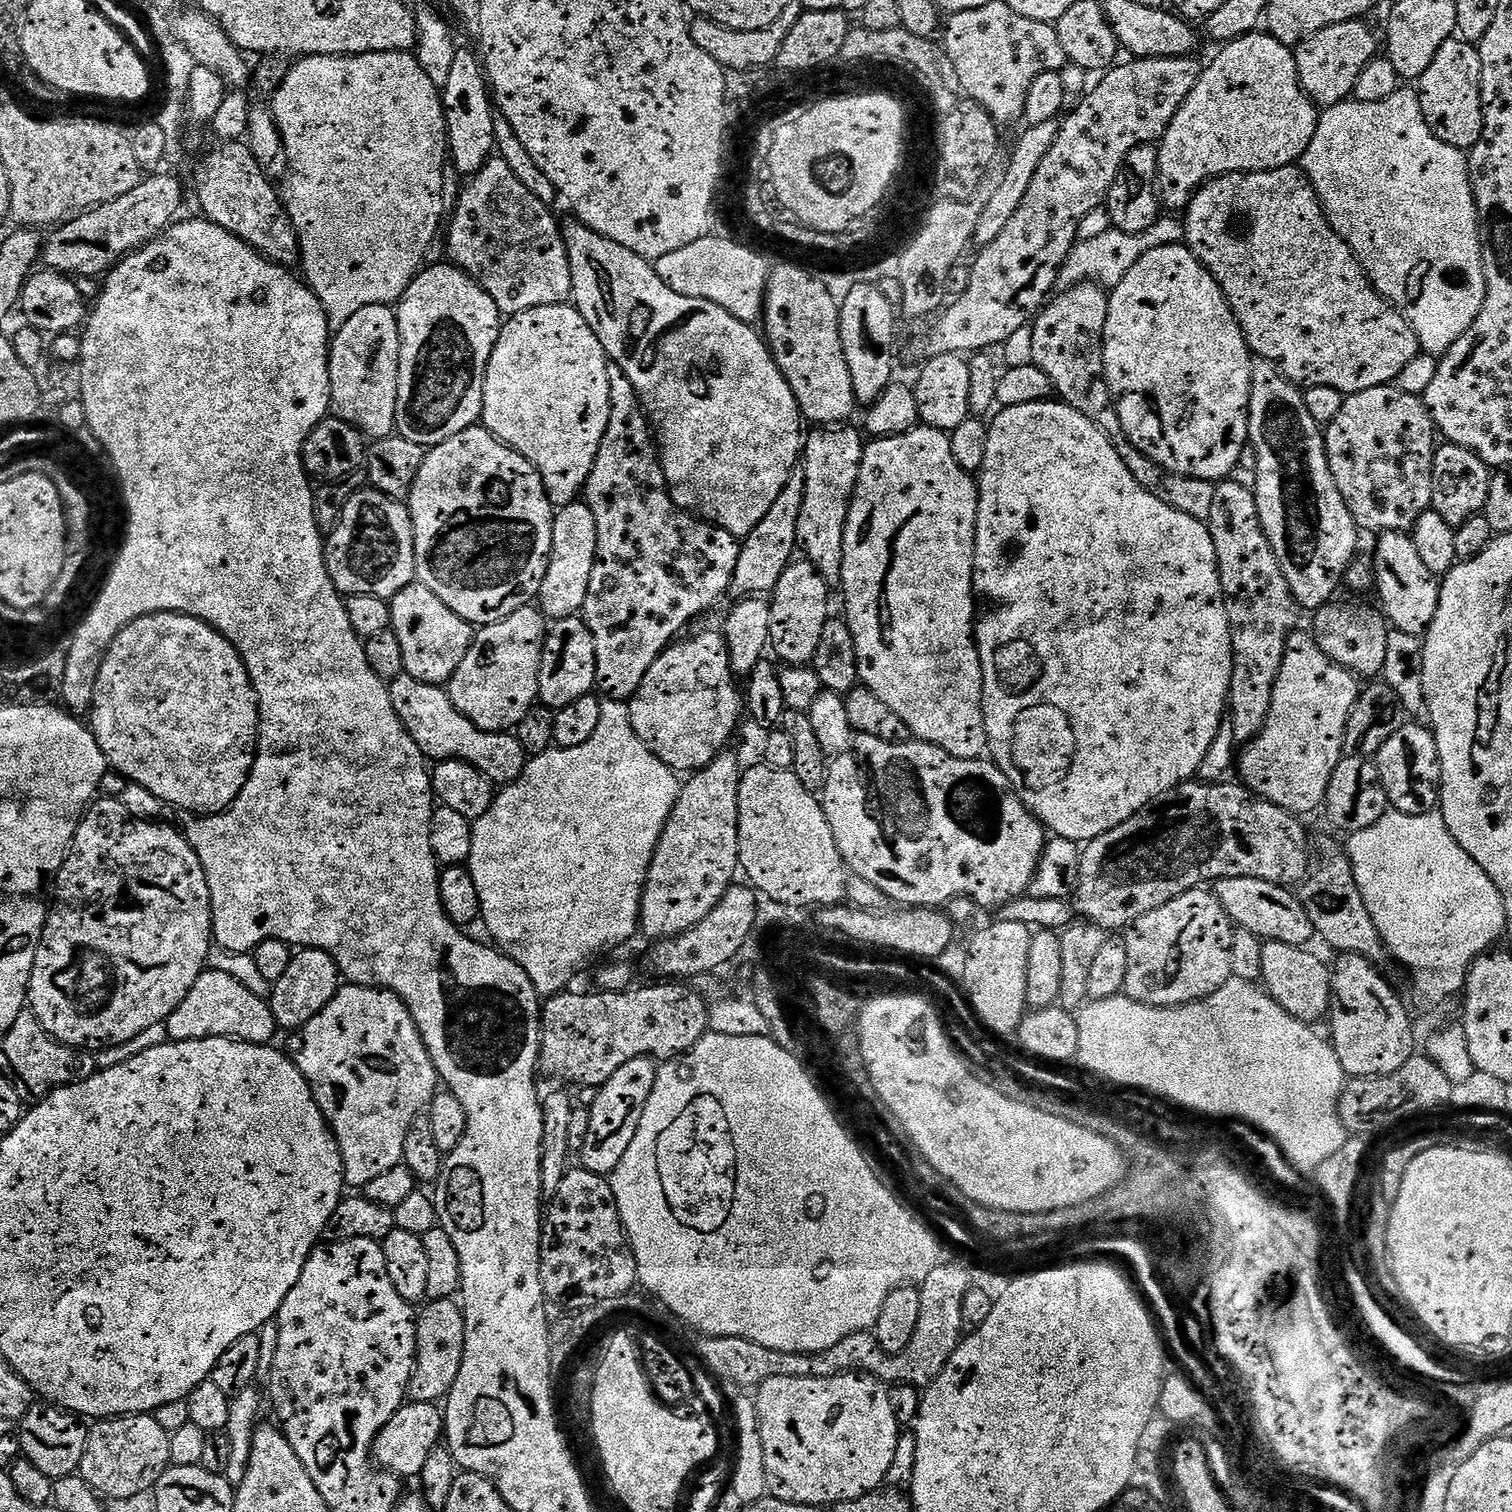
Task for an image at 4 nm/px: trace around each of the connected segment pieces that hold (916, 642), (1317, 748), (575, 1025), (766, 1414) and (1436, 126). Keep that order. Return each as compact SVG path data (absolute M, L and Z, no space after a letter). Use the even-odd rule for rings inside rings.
M917 426L897 436L882 436L873 439L865 447L860 463L860 473L856 489L852 495L852 505L848 507L848 521L844 531L844 553L842 554L842 574L839 587L844 588L844 608L848 611L846 621L853 635L856 651L859 683L870 689L902 722L906 722L909 733L917 741L933 744L946 754L963 760L979 760L987 753L988 739L984 725L984 675L980 652L976 648L977 597L974 595L974 546L976 545L976 519L978 518L978 498L980 489L973 473L962 470L954 453L950 450L950 435L941 428Z
M1311 631L1291 632L1284 647L1278 678L1274 682L1274 694L1264 729L1253 740L1247 741L1245 748L1248 749L1238 756L1239 779L1244 787L1251 790L1253 796L1261 796L1264 800L1274 802L1274 806L1293 814L1312 812L1319 804L1321 807L1328 798L1330 778L1344 756L1346 722L1361 691L1361 681L1329 658L1320 649Z
M656 982L653 988L640 988L627 992L593 992L572 994L565 990L549 997L541 1009L541 1038L539 1071L554 1078L566 1079L580 1086L599 1089L620 1066L639 1056L647 1056L656 1062L667 1062L684 1055L709 1031L708 1004L696 992L684 988L680 982ZM568 1041L578 1042L568 1051Z
M849 1374L834 1378L770 1378L755 1389L760 1420L767 1495L783 1502L835 1506L862 1498L885 1483L900 1448L902 1427L895 1420L889 1389L873 1376Z
M1453 38L1440 47L1438 54L1434 54L1430 70L1419 78L1418 95L1422 114L1439 140L1461 150L1470 150L1479 142L1484 129L1481 82L1482 62L1475 43Z

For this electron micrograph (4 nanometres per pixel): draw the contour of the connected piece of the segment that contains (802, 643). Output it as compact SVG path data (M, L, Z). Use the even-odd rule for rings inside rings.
M793 559L788 569L778 578L776 587L770 593L772 613L770 614L770 648L788 666L811 665L818 650L822 628L830 617L828 611L830 585L818 574L818 570L808 560Z

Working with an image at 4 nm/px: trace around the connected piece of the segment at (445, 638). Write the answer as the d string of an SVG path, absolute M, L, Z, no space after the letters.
M419 582L407 584L398 595L392 597L390 603L391 631L398 638L398 646L402 646L405 673L418 682L447 685L462 658L466 658L466 650L470 650L473 625L458 618L458 614L454 614L454 610L450 610L450 606L446 606L438 594L434 594L434 590Z

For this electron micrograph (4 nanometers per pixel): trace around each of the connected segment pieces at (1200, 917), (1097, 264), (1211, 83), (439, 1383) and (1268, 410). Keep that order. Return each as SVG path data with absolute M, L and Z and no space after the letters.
M1203 887L1194 888L1166 902L1166 906L1158 910L1150 910L1150 914L1134 921L1122 936L1128 959L1123 995L1133 1000L1135 1004L1145 1004L1151 1008L1179 1008L1181 1004L1205 1000L1224 983L1233 979L1230 970L1233 931L1232 920L1218 902L1215 891L1205 890Z
M1172 214L1161 215L1150 230L1142 230L1138 234L1126 234L1117 228L1109 228L1106 234L1098 234L1098 238L1080 240L1072 247L1072 252L1066 258L1066 262L1060 267L1060 279L1058 281L1061 289L1072 288L1076 284L1085 282L1099 282L1105 289L1111 290L1130 274L1130 266L1142 258L1152 248L1161 248L1171 244L1179 244L1184 239L1184 226L1179 219L1176 220Z
M1257 30L1227 41L1224 48L1201 71L1196 85L1170 122L1158 151L1158 195L1165 205L1187 209L1197 190L1217 176L1231 172L1269 172L1295 165L1316 133L1318 109L1300 85L1296 58L1291 47Z
M452 1298L428 1300L416 1316L416 1365L408 1383L407 1399L413 1404L436 1404L443 1401L458 1378L458 1370L462 1370L465 1346L463 1307Z
M1256 358L1252 362L1252 385L1250 386L1250 406L1248 407L1248 438L1251 451L1256 451L1256 484L1254 483L1254 491L1258 514L1260 515L1260 521L1264 527L1266 538L1270 542L1270 546L1274 550L1278 562L1282 566L1282 574L1286 574L1286 582L1294 594L1296 603L1304 610L1308 610L1308 608L1309 610L1320 608L1335 597L1332 595L1335 594L1336 587L1342 584L1348 571L1348 565L1352 563L1354 557L1357 555L1356 535L1358 535L1358 529L1354 518L1350 514L1350 510L1346 506L1346 502L1342 498L1342 494L1338 490L1334 474L1328 465L1328 452L1324 449L1324 432L1321 425L1317 424L1314 418L1310 416L1306 408L1306 402L1304 401L1304 392L1297 385L1290 383L1269 360Z

